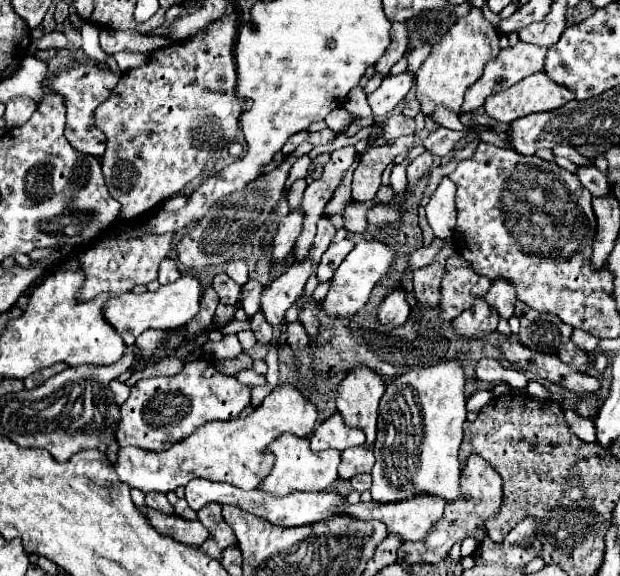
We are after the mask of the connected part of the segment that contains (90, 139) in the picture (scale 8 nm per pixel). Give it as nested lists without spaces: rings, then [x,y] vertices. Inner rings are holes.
[[[80,64],[76,70],[70,68],[50,80],[50,88],[66,98],[66,106],[68,106],[68,110],[66,110],[66,118],[68,118],[66,120],[66,138],[76,150],[92,154],[96,158],[104,154],[106,136],[94,124],[94,110],[98,108],[100,102],[104,102],[112,94],[118,78],[120,78],[120,72],[114,74],[114,72],[104,70],[96,64]]]

